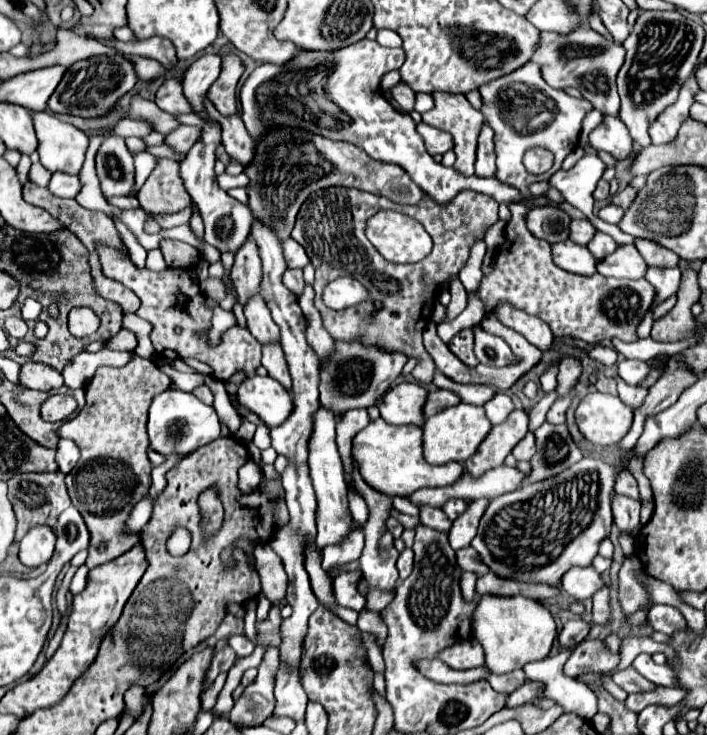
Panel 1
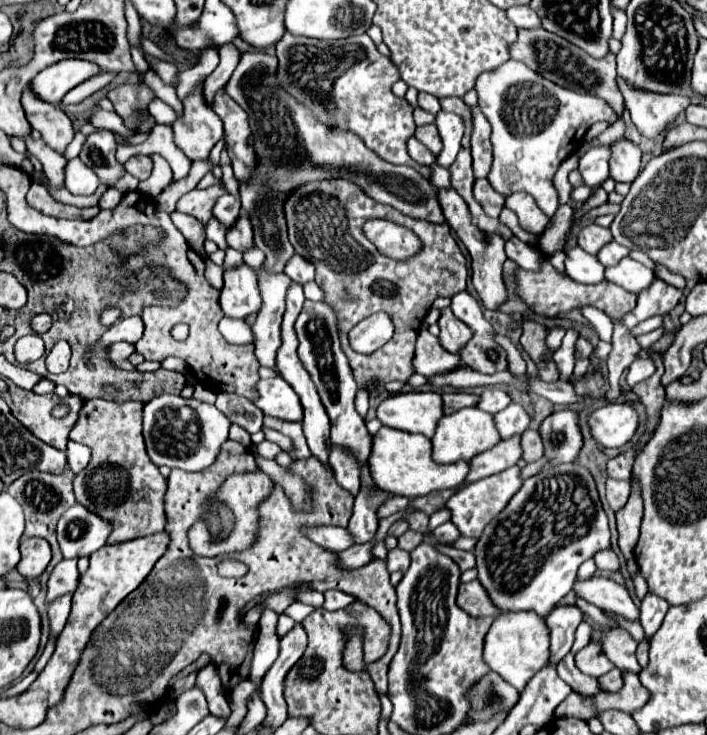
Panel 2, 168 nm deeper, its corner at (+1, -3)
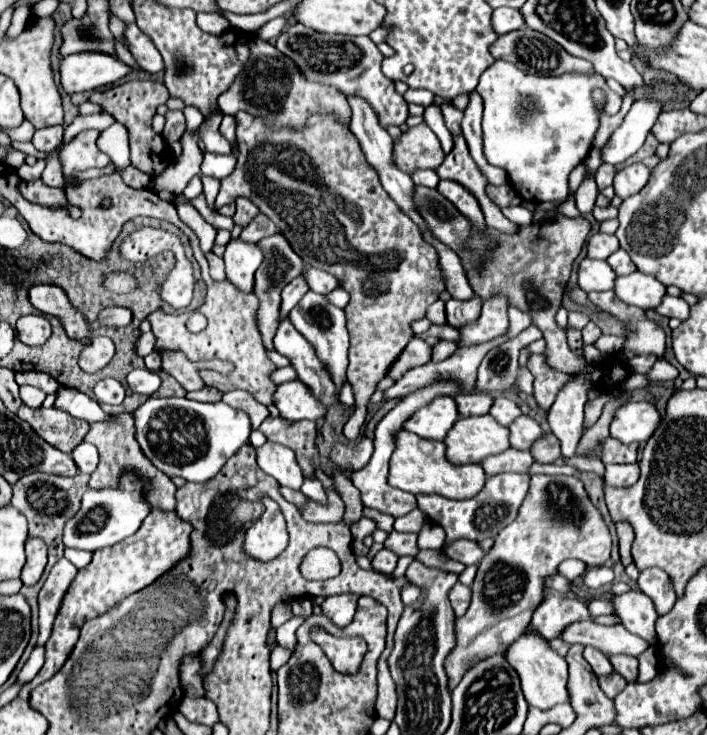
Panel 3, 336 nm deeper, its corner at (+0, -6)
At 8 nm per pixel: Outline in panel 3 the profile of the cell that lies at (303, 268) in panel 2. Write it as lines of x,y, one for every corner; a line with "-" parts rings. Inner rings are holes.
303,268
301,276
303,276
303,278
305,278
305,282
309,284
309,288
311,288
313,292
317,292
317,294
331,292
333,288
337,288
337,286
339,286
339,284
337,284
337,280
335,280
331,274
321,272
321,270
317,270
317,268

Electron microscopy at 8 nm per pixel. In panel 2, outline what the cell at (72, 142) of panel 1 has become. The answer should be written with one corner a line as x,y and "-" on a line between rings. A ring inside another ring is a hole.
30,85
22,93
22,105
26,111
26,119
30,121
32,129
42,133
42,139
58,153
64,153
68,143
74,137
70,117
58,107
48,101
40,101
36,93
30,91

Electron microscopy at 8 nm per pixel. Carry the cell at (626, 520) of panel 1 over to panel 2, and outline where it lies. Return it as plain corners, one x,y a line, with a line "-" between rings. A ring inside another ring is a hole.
612,477
606,479
606,499
614,511
622,509
630,495
630,481
614,481

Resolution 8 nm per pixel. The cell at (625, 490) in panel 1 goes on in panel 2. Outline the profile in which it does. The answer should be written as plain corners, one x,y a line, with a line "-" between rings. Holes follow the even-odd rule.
636,447
628,449
626,453
620,453
608,461
608,475
614,479
630,479
632,463
636,457

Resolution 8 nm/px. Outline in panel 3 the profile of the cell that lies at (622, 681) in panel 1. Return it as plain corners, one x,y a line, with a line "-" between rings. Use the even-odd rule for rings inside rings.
617,672
599,678
599,686
601,686
601,690
605,692
605,696
609,696
609,698
615,698
615,696
625,688
625,684
627,684
625,678
619,676

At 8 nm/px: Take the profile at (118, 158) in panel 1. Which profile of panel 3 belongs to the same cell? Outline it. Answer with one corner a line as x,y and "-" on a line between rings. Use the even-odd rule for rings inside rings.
85,130
79,132
69,144
65,144
59,152
59,162
65,176
75,176
77,172
89,170
89,168
103,168
111,160
107,154
103,154
97,148
97,130

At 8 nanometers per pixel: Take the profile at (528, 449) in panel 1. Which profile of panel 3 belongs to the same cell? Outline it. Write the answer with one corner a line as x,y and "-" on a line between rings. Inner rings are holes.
543,434
533,446
531,446
531,454
535,458
535,462
541,464
549,464
561,458
561,448
559,448
559,440
555,434

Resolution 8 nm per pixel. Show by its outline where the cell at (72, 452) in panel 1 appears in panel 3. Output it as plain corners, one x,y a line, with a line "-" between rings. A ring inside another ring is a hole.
81,442
81,444
71,452
71,458
73,458
73,462
77,464
79,472
83,472
83,474
91,474
91,472
97,468
97,462
99,462
97,448
95,448
93,444
87,444
87,442

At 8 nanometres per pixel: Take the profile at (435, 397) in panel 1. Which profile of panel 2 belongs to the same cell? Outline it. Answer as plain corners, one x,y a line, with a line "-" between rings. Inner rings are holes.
446,393
442,395
444,399
444,413
456,413
464,407
476,407
480,403
480,395
474,393

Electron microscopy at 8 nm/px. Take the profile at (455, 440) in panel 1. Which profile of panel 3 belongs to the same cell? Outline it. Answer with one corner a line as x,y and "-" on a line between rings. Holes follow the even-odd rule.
491,414
459,418
443,442
451,464
479,464
483,458
509,448
509,430
497,424

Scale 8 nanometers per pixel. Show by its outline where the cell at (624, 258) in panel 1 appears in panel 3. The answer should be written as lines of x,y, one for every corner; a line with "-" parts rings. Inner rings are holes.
635,270
627,276
615,278
615,294
625,304
633,304
643,310
651,310
657,304
661,304
661,298
665,296
665,286
659,284
651,274
643,274

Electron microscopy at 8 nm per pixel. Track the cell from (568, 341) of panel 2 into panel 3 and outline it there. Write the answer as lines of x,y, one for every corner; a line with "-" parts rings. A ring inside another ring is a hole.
569,312
569,328
575,328
575,330
583,330
587,326
589,318
585,312

